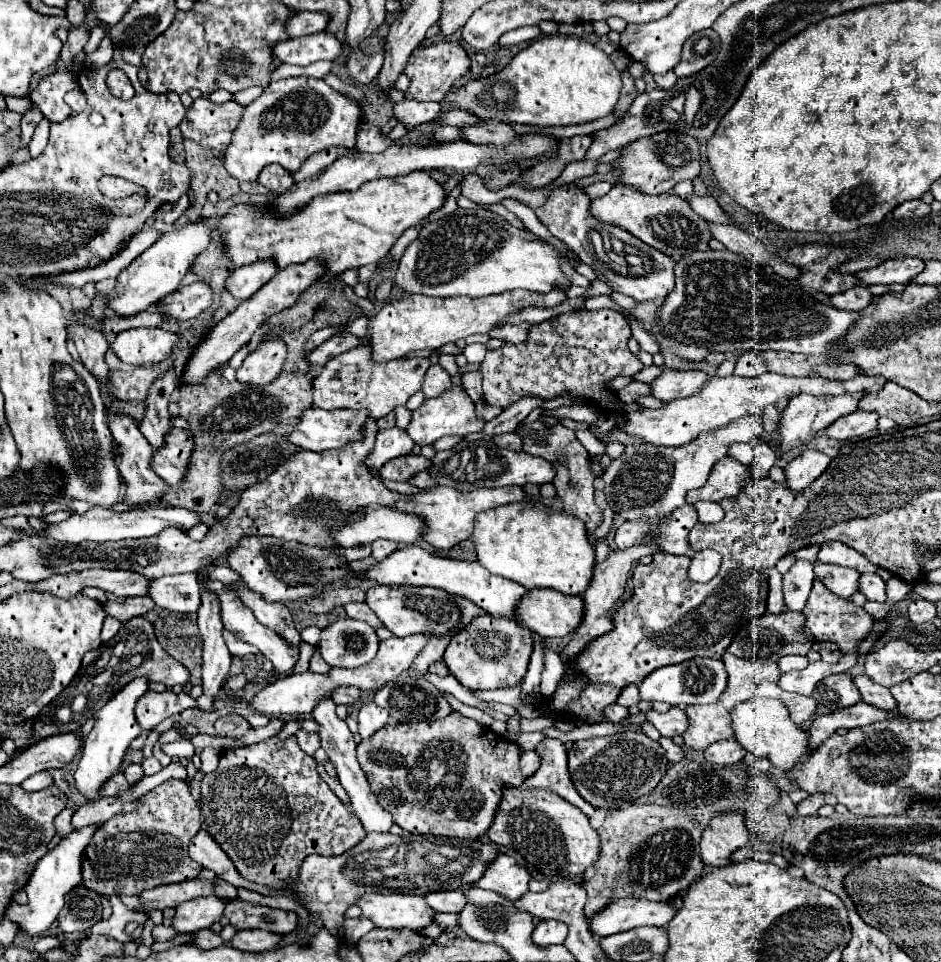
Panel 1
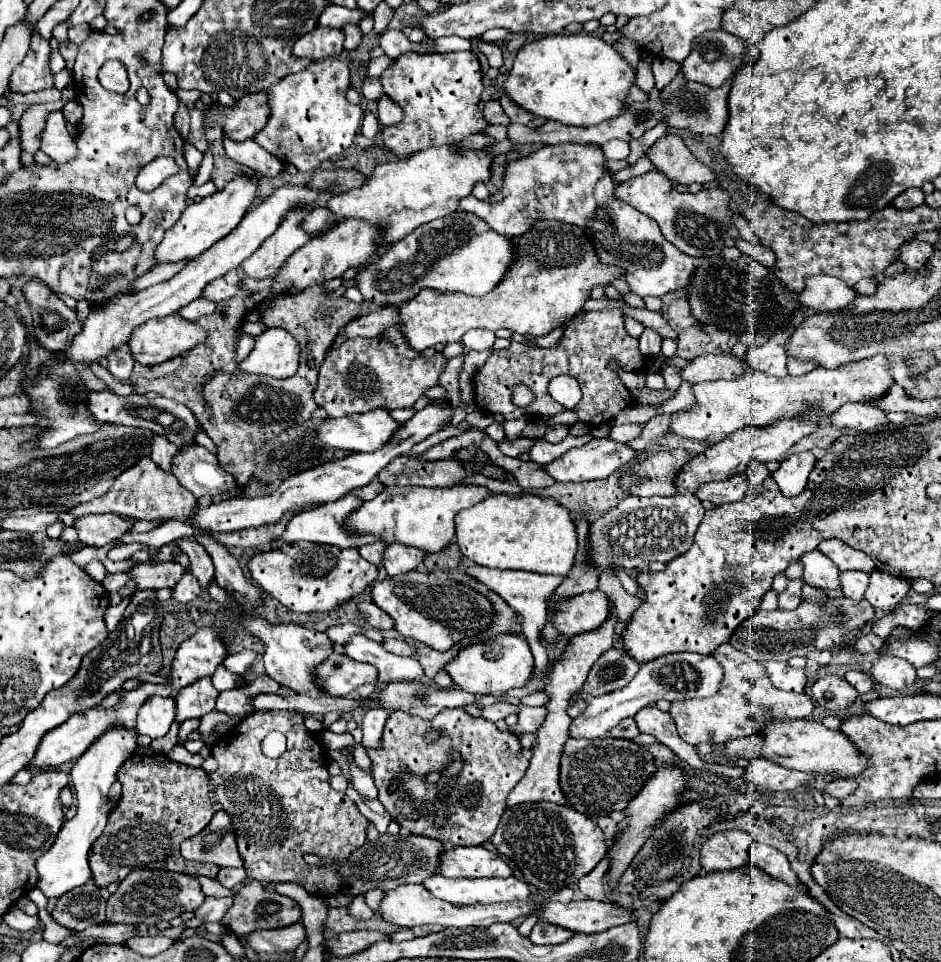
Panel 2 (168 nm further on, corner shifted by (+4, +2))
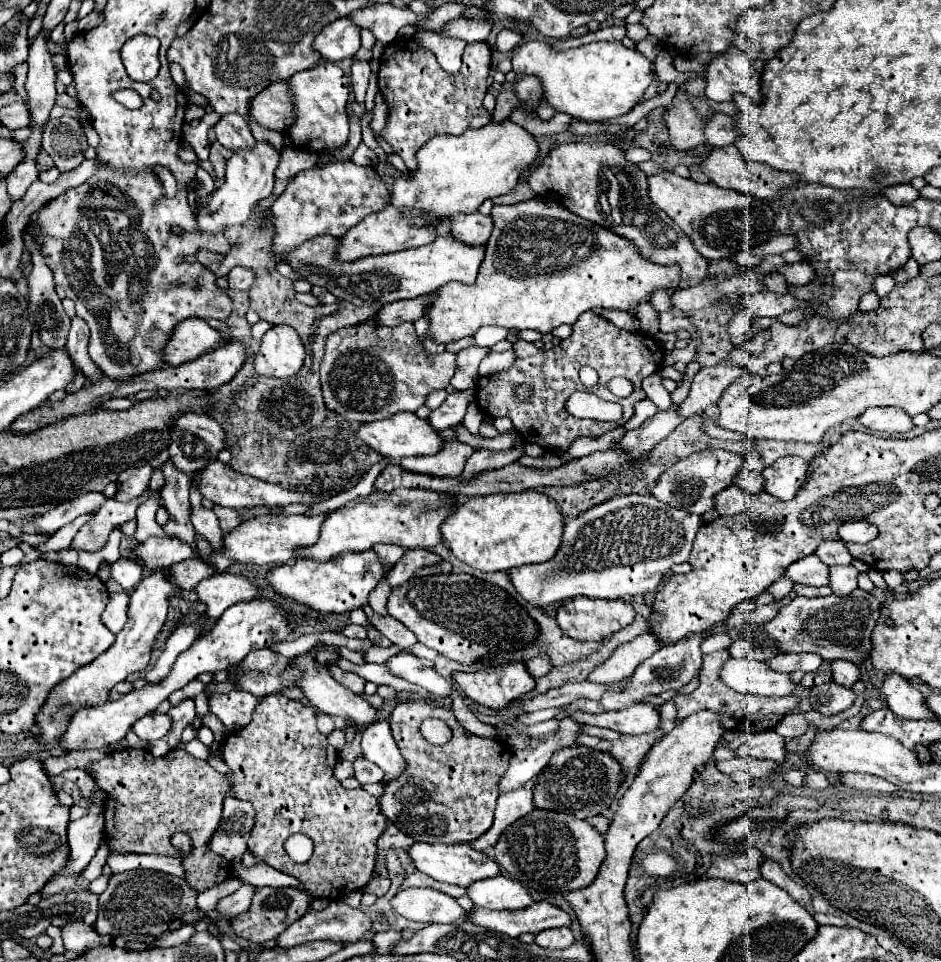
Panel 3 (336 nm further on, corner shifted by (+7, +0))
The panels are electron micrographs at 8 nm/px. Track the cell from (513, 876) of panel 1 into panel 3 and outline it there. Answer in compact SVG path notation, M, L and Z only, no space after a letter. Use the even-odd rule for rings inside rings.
M415 842L409 850L409 858L413 860L415 868L429 878L437 882L447 882L447 884L457 884L457 886L469 886L471 882L493 878L499 874L499 864L491 858L487 858L483 852L473 850L467 844L459 846L447 846L447 844L427 844L427 842Z

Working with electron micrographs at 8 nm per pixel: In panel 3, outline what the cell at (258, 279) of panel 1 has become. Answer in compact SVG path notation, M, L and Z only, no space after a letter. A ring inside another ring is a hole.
M333 160L325 166L313 166L291 178L285 192L273 202L273 228L277 236L273 238L273 252L283 258L287 252L295 250L301 242L317 236L331 234L341 238L363 220L363 216L383 210L391 198L381 176L373 166L357 166L351 160Z

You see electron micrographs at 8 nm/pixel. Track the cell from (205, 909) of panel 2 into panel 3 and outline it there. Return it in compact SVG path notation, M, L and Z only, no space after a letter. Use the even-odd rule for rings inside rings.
M243 884L235 894L223 898L217 906L217 912L225 914L225 916L237 916L237 914L243 914L249 910L251 906L251 900L255 896L255 886L249 886L249 884Z

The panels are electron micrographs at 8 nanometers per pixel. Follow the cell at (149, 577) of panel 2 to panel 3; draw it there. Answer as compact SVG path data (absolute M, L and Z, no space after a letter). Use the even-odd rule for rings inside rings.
M185 560L185 562L173 564L169 568L169 574L183 590L193 590L203 578L215 576L215 570L213 566L207 566L203 560Z

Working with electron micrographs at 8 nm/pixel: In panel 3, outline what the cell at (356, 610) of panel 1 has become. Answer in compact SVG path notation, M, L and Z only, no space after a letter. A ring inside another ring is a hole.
M365 606L363 610L365 610L369 622L373 622L373 626L383 636L387 636L393 644L397 644L399 648L411 648L415 642L419 642L419 640L415 640L415 634L407 626L403 626L401 622L397 622L395 618L391 618L391 616L379 616L369 606Z

